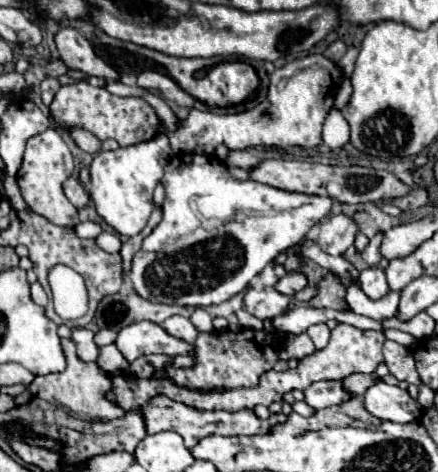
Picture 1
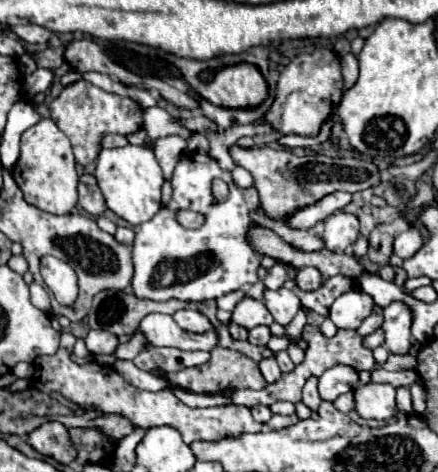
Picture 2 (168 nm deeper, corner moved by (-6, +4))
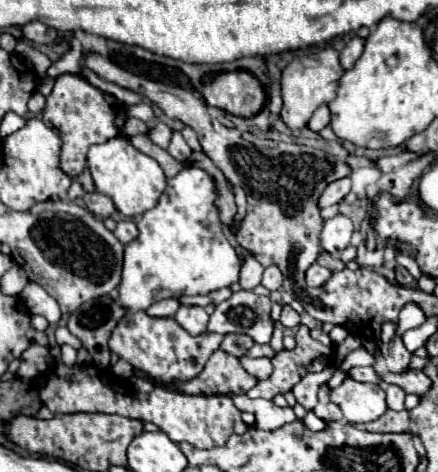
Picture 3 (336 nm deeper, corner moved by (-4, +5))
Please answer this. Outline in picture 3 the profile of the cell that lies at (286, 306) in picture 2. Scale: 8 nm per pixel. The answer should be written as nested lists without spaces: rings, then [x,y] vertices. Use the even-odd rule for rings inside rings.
[[[285,305],[283,311],[281,311],[281,323],[285,327],[297,327],[301,323],[301,317],[299,317],[297,311],[293,311],[289,305]]]

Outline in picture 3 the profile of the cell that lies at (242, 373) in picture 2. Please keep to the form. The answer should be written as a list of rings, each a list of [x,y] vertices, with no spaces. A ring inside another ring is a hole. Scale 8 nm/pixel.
[[[217,349],[201,375],[197,375],[193,381],[179,383],[177,389],[189,395],[213,395],[213,393],[223,393],[223,395],[241,395],[247,393],[257,379],[249,375],[237,357]]]

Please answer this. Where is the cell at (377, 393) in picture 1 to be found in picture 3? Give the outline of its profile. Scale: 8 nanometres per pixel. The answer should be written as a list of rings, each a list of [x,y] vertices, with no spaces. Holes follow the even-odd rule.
[[[347,377],[339,387],[329,391],[329,399],[339,405],[349,423],[369,423],[387,411],[385,391],[381,385],[361,383]]]

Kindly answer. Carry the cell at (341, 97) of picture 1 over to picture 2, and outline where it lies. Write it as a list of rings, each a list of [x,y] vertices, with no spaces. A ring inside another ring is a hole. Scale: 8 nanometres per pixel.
[[[345,54],[341,58],[341,70],[343,70],[343,80],[345,80],[345,90],[349,90],[359,76],[359,68],[357,68],[357,58],[353,54]]]

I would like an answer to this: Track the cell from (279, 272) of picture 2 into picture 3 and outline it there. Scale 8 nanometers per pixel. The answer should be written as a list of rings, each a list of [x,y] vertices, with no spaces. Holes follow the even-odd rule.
[[[267,267],[267,269],[263,271],[263,281],[261,281],[261,285],[267,287],[269,291],[279,289],[281,283],[283,283],[283,277],[281,277],[281,271],[279,271],[277,267]]]

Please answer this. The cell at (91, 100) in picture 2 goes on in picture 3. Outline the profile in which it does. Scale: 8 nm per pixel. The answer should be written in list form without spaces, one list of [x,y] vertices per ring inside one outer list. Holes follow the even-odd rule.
[[[61,75],[55,81],[55,87],[51,95],[47,97],[47,107],[43,111],[43,123],[51,129],[55,129],[63,141],[61,153],[59,153],[59,167],[69,177],[81,175],[85,169],[85,157],[91,145],[105,143],[111,137],[117,137],[123,131],[127,113],[125,107],[115,101],[115,97],[109,97],[101,89],[93,87],[87,79],[79,75]]]

